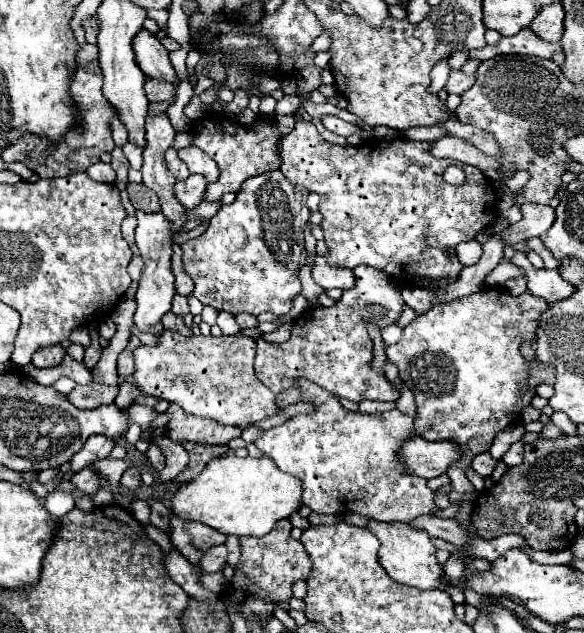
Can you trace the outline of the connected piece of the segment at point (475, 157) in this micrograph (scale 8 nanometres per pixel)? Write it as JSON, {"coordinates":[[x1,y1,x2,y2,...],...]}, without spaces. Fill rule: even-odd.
{"coordinates":[[445,136,441,140,433,140,431,154,441,156,441,158,453,158,453,160,463,162,463,164,473,164,479,170,487,170,487,168,499,170,499,164,495,158,483,154,481,150,477,150,475,146,471,146,459,138,447,138]]}

